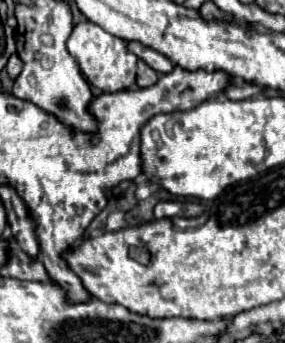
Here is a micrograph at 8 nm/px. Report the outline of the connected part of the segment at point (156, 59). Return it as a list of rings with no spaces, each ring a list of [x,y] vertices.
[[[126,42],[126,46],[128,46],[128,50],[132,50],[140,60],[144,60],[150,68],[154,68],[154,70],[160,72],[160,74],[166,74],[166,72],[170,72],[170,70],[174,68],[174,64],[172,64],[164,54],[152,50],[152,48],[148,48],[148,46],[140,44],[140,42]]]

